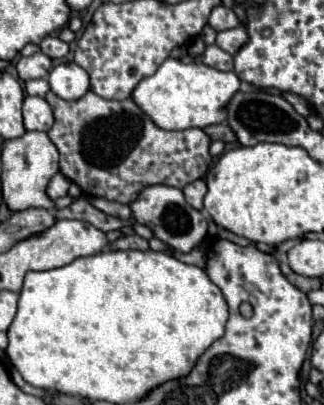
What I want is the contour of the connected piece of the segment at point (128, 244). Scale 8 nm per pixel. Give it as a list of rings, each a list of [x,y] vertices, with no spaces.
[[[123,236],[123,238],[117,238],[115,242],[109,244],[109,248],[115,248],[115,250],[147,250],[149,244],[145,238],[139,238],[139,236]]]

